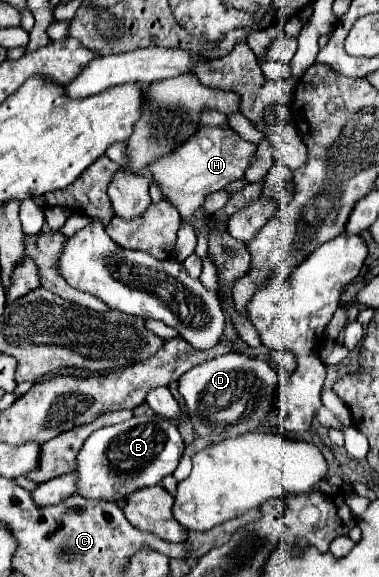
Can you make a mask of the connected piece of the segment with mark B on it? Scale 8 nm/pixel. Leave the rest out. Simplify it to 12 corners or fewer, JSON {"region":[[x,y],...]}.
{"region":[[173,420],[99,428],[77,460],[79,494],[113,500],[173,474]]}

